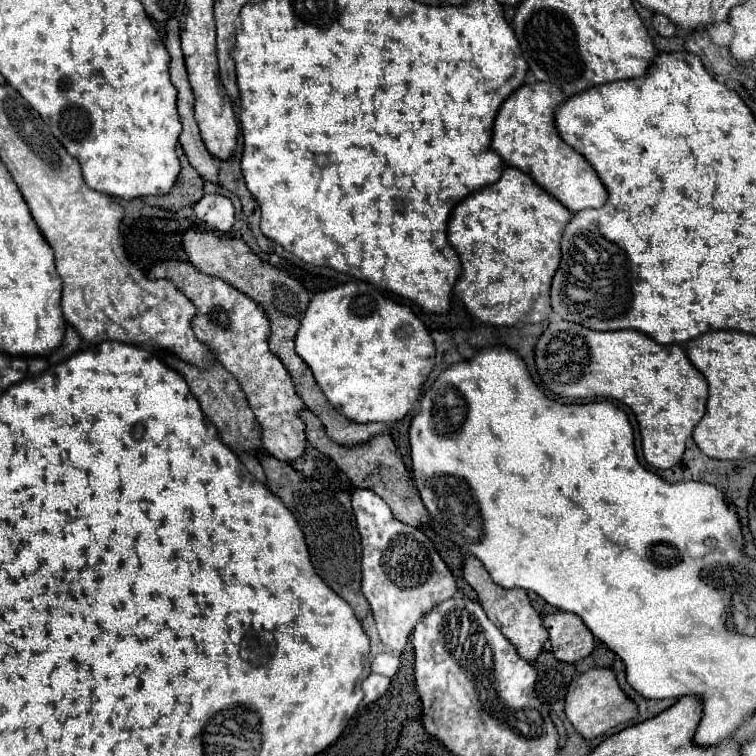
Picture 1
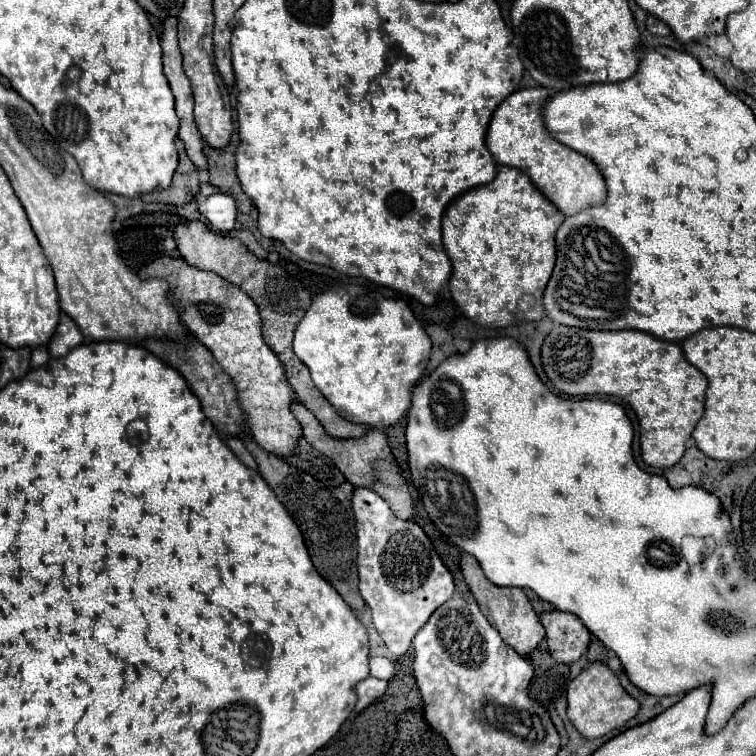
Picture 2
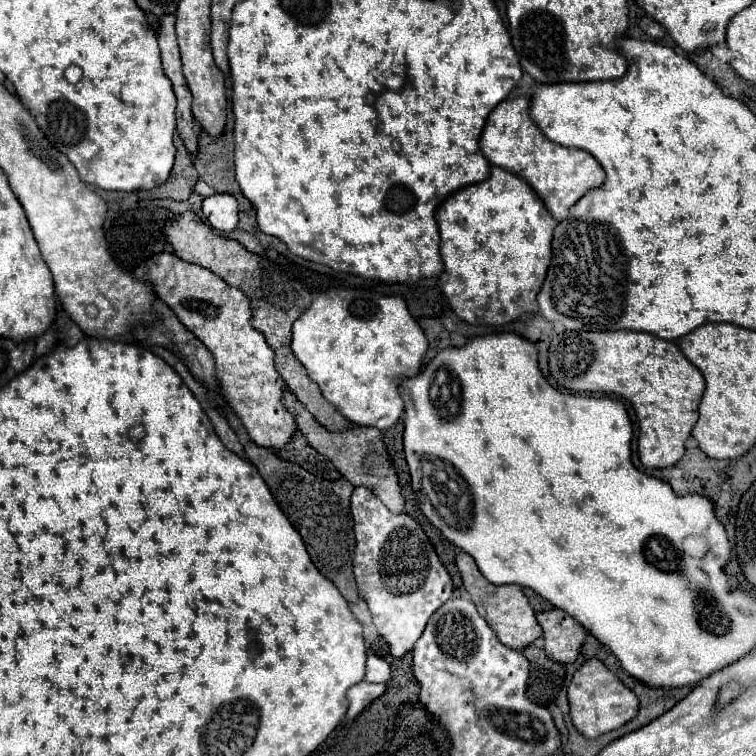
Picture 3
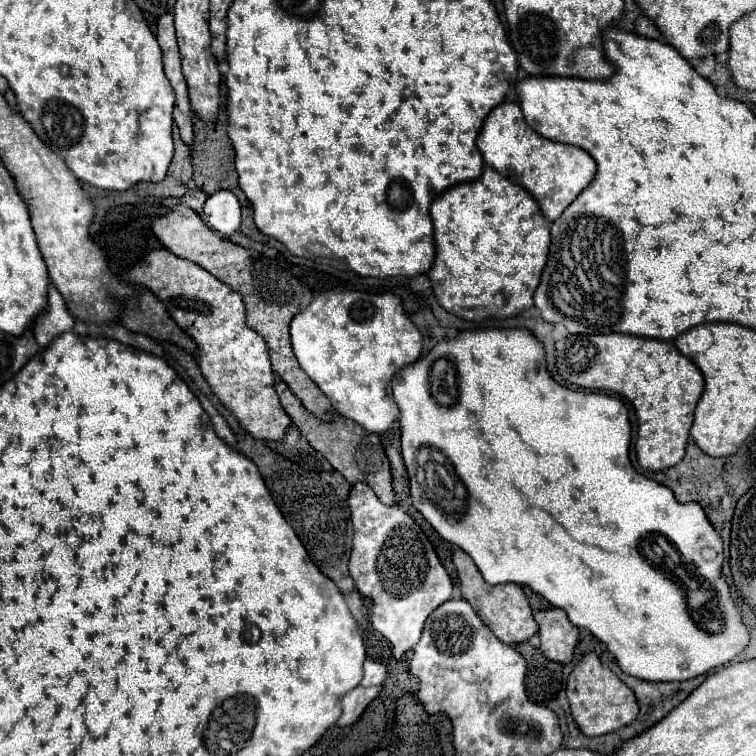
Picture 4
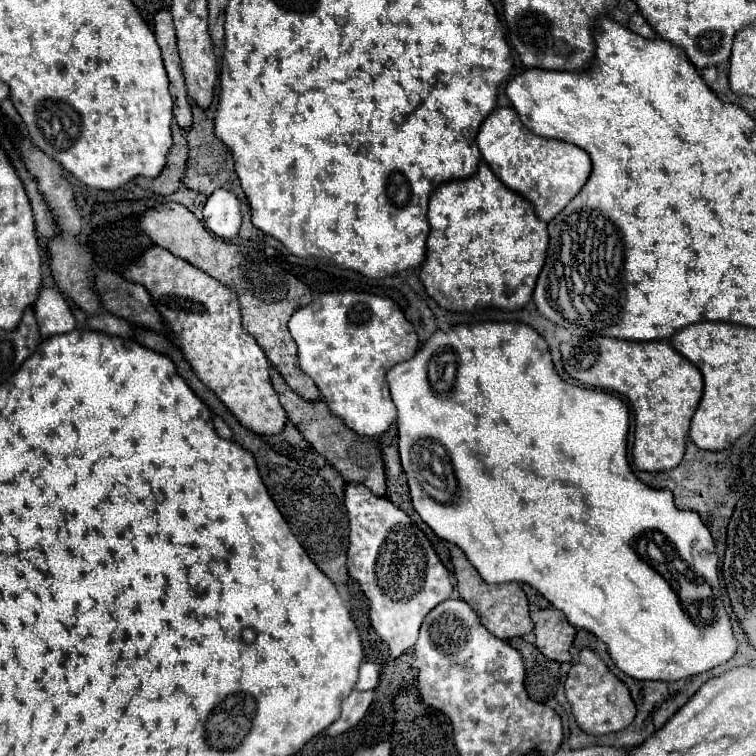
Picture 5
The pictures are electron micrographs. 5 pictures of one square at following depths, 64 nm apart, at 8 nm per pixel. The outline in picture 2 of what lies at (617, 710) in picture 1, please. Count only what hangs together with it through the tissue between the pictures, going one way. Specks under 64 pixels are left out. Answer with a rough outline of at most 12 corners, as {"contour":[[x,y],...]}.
{"contour":[[600,662],[568,684],[568,718],[600,738],[638,714],[638,702]]}

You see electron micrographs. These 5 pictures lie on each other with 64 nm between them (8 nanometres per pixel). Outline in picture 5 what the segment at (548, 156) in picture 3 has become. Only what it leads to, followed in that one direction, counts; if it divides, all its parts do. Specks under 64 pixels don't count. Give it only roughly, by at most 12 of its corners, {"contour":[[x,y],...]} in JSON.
{"contour":[[494,108],[478,148],[550,222],[592,172],[584,150]]}

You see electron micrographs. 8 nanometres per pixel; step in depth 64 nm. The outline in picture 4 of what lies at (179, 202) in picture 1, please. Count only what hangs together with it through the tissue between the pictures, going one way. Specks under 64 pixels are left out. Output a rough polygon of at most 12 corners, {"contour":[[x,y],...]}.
{"contour":[[174,128],[174,158],[158,184],[138,184],[140,196],[180,198],[192,178],[190,148]]}

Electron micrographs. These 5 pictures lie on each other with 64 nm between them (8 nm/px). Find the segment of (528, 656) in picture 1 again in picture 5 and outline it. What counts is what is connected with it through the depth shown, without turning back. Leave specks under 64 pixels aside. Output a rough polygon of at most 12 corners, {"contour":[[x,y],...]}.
{"contour":[[450,550],[458,592],[500,640],[534,630],[518,582],[486,584]]}

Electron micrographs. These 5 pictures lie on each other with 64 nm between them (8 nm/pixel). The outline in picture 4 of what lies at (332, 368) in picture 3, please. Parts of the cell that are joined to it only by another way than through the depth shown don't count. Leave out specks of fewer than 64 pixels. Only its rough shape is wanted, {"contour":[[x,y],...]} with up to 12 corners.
{"contour":[[338,272],[290,324],[302,370],[370,432],[398,418],[422,334]]}

